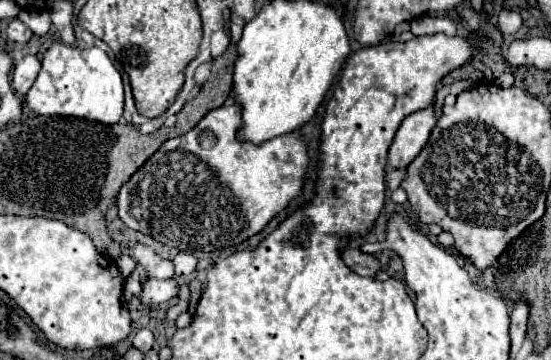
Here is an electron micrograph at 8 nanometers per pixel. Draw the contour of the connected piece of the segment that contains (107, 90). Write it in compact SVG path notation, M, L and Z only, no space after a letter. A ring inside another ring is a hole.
M53 42L41 58L41 72L25 96L25 106L35 114L75 116L103 124L117 124L123 114L121 74L97 46L77 48Z

